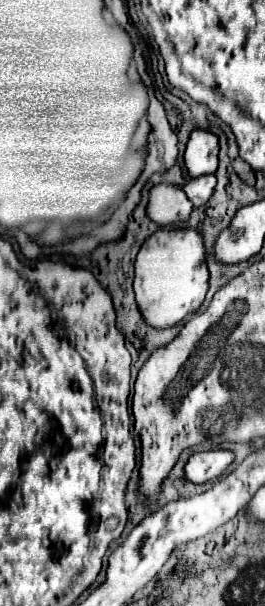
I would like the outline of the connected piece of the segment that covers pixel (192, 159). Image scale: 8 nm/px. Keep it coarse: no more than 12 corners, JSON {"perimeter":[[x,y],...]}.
{"perimeter":[[195,128],[183,156],[189,176],[217,170],[217,136]]}

